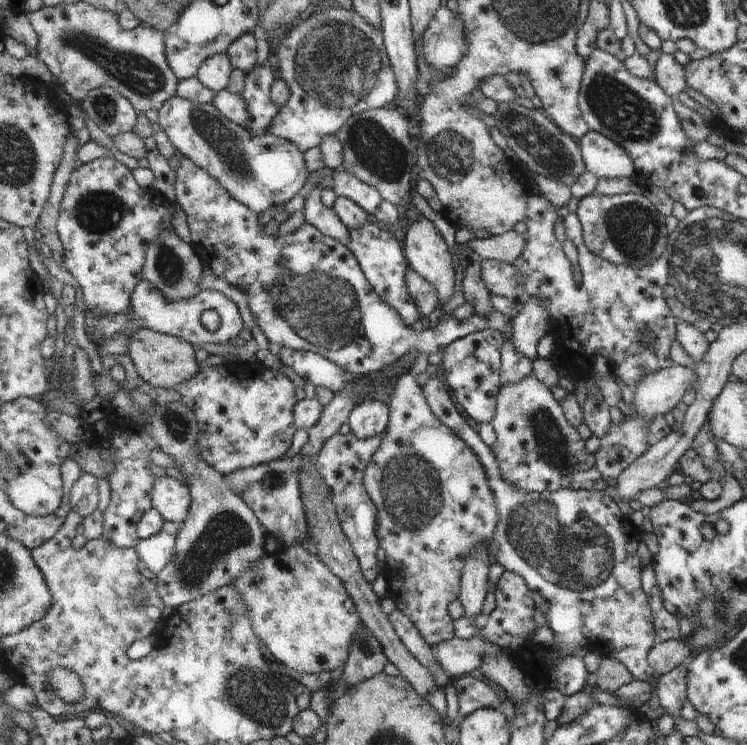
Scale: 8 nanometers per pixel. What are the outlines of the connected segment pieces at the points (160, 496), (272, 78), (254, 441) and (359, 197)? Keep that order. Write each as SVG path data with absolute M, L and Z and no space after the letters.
M162 475L156 478L155 490L152 495L152 506L161 511L166 521L183 524L192 504L192 494L187 484Z
M267 60L258 70L251 71L246 76L246 89L243 98L251 115L250 124L245 127L254 135L261 135L272 125L280 112L280 106L272 101L272 86L278 78L276 70Z
M258 360L205 367L195 377L173 388L156 387L144 382L135 390L125 390L130 392L136 405L151 412L157 403L170 402L180 402L194 410L200 426L199 452L223 476L283 458L289 452L298 429L294 419L297 387L289 376L267 369Z
M335 171L332 188L338 197L347 197L362 206L369 214L374 215L384 198L374 186L363 182L349 171Z

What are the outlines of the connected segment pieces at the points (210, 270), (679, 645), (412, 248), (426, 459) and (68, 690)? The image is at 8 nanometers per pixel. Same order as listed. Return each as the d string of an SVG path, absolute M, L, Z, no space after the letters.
M184 157L180 162L179 168L176 170L176 183L175 183L176 200L175 203L182 207L182 210L186 212L188 218L188 225L192 236L193 248L197 251L197 254L201 257L204 266L204 274L216 276L236 286L238 290L241 290L243 294L247 296L248 306L250 312L253 314L256 320L256 324L264 333L266 338L280 347L291 347L300 351L313 351L320 354L323 358L331 360L335 364L341 366L345 370L352 372L354 375L365 375L376 373L385 370L386 367L391 367L394 363L397 363L406 354L413 352L425 352L432 356L432 359L437 360L438 352L444 350L446 346L449 346L454 340L464 337L465 335L477 332L477 331L499 331L500 333L510 333L513 331L511 325L511 318L509 316L503 316L500 312L493 309L486 315L478 315L477 313L471 314L468 318L456 319L452 314L445 314L438 322L438 325L429 327L429 329L417 332L413 328L407 326L404 318L401 318L398 310L395 310L388 302L377 294L374 289L374 285L369 282L369 279L365 276L364 270L361 268L360 262L357 260L356 255L352 254L352 250L349 247L345 247L342 242L337 239L322 233L316 226L305 222L302 227L294 232L293 235L287 235L282 237L277 236L262 236L263 226L259 224L259 215L253 212L251 208L245 206L245 203L239 202L235 197L228 193L228 190L223 188L217 179L211 176L206 170L203 170L200 166L197 166L190 158Z
M679 640L654 642L646 656L648 665L659 674L689 662L689 646Z
M421 214L406 226L402 238L409 266L437 288L442 308L443 303L453 296L453 258L451 258L452 252L449 251L445 238L439 234L435 224Z
M409 373L401 375L395 390L389 404L390 423L380 447L367 465L364 484L378 508L377 536L386 553L383 576L389 585L389 596L433 646L454 637L453 618L447 608L459 597L458 586L465 558L471 556L473 549L483 547L492 563L490 548L499 514L478 458L454 430L437 418L415 377Z
M57 667L47 674L48 686L65 702L75 704L85 700L86 688L81 677L65 667Z

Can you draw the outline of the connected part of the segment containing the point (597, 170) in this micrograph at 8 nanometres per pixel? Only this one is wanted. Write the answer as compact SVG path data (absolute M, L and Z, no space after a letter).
M587 131L578 143L585 168L596 178L632 178L635 170L629 155L612 140Z

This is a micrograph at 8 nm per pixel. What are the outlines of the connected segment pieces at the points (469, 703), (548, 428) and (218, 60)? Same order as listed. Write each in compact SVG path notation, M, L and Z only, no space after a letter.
M461 675L451 682L457 696L457 710L460 718L480 708L501 708L497 694L487 682Z
M532 374L515 384L501 382L496 394L495 416L490 422L496 440L493 454L504 481L524 492L553 492L563 487L601 491L607 485L596 469L591 453L585 451L577 429L563 416L559 403Z
M227 53L208 58L197 72L197 78L215 92L225 90L231 82L234 66Z

